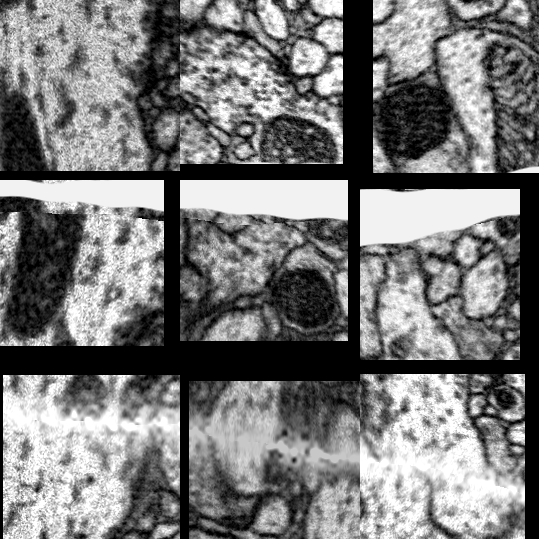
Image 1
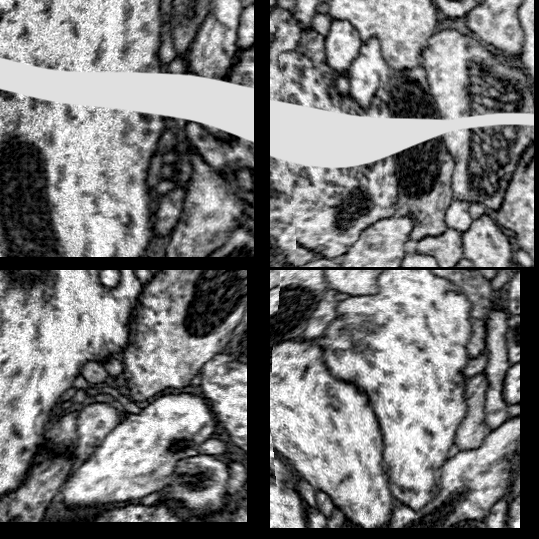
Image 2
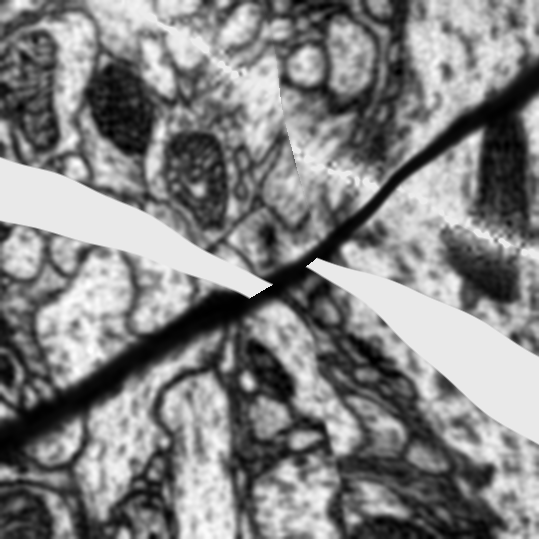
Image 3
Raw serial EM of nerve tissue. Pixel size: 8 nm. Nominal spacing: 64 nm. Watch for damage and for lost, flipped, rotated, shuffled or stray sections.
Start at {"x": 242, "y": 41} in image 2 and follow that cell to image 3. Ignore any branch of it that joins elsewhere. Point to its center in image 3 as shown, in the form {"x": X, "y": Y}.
{"x": 305, "y": 64}

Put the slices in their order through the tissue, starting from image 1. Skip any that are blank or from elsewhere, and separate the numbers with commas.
1, 3, 2

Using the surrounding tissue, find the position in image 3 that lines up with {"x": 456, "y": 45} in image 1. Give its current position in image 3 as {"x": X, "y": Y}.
{"x": 78, "y": 24}

